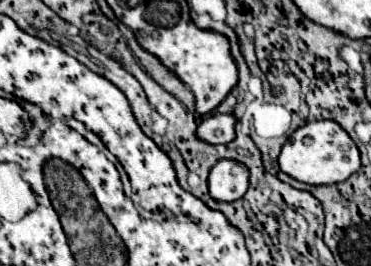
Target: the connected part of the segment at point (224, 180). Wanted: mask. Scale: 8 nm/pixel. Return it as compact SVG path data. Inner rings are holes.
M223 159L211 169L207 183L211 199L233 203L245 195L249 187L249 173L243 165Z

